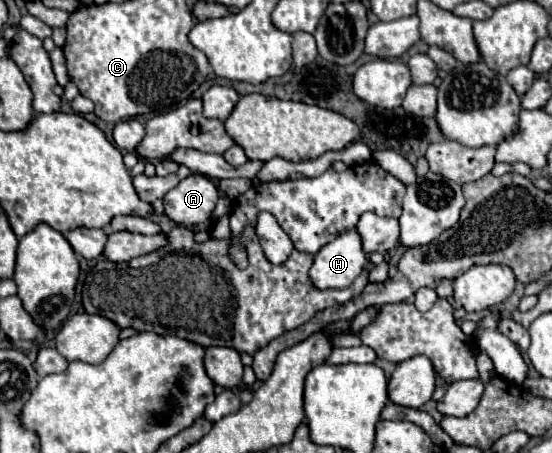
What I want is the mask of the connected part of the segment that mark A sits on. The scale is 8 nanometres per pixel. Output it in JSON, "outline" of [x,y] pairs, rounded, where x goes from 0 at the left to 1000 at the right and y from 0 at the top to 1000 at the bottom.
{"outline":[[[344,386],[297,430],[297,470],[322,497],[359,497],[384,483],[391,444],[391,408],[370,386]]]}

